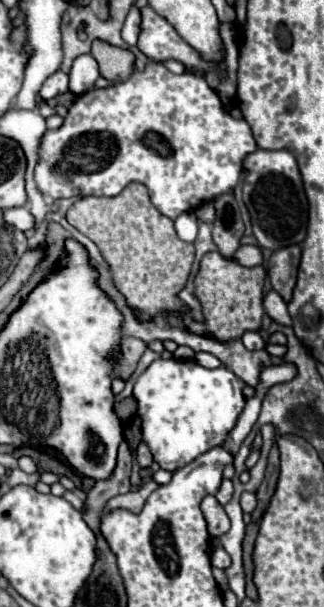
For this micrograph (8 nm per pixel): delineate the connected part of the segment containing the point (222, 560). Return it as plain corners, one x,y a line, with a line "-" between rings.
214,547
212,553
210,553
210,561
214,567
218,569
226,569
230,565
230,555
222,549
222,547

